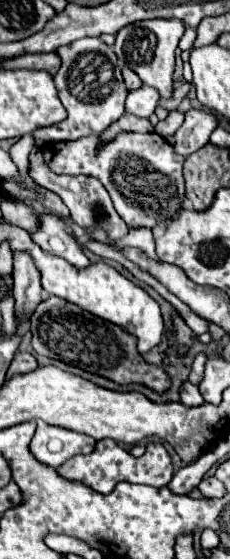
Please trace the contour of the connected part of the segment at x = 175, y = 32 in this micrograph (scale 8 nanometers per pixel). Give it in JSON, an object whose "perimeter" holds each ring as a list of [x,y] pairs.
{"perimeter":[[[142,20],[136,24],[124,26],[116,34],[114,52],[122,64],[132,68],[140,76],[140,80],[146,86],[156,88],[160,92],[160,98],[168,100],[172,98],[172,90],[174,90],[174,80],[172,80],[174,54],[182,34],[184,34],[184,24],[178,20]]]}

